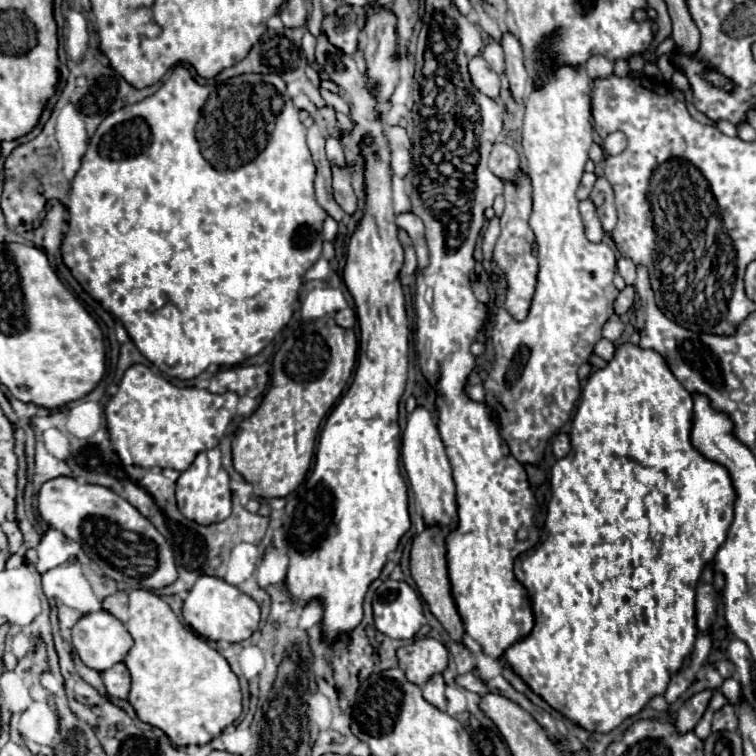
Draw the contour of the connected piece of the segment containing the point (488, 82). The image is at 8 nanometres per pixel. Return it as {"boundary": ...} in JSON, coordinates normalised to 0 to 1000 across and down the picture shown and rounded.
{"boundary":[[[636,73],[626,75],[620,83],[620,97],[626,104],[626,112],[644,128],[655,131],[660,126],[660,99],[642,83]]]}

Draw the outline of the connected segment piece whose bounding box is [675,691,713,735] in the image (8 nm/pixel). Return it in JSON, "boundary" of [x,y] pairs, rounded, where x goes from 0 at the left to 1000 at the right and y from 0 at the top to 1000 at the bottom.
{"boundary":[[[927,914],[901,933],[901,938],[896,940],[896,954],[893,954],[893,967],[898,972],[917,967],[917,962],[925,956],[925,951],[930,948],[930,943],[935,938],[940,919],[943,919],[943,914]]]}

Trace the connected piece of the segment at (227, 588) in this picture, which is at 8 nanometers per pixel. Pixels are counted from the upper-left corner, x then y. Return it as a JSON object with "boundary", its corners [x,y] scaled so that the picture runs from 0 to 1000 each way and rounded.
{"boundary":[[[266,761],[242,798],[242,819],[261,840],[271,845],[279,845],[279,848],[295,845],[303,851],[313,851],[313,848],[329,845],[340,835],[343,800],[311,774],[303,774],[290,763]]]}

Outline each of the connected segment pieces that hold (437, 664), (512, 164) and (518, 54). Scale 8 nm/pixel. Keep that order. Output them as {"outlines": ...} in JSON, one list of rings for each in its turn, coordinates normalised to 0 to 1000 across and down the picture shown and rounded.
{"outlines":[[[[549,845],[544,853],[536,853],[525,861],[528,880],[536,885],[536,893],[544,903],[560,909],[575,890],[591,885],[594,864],[586,851],[578,845]]],[[[655,189],[647,208],[647,224],[663,237],[681,237],[687,226],[684,200],[671,189]]],[[[668,44],[663,52],[663,62],[668,67],[668,99],[676,110],[676,123],[681,131],[692,134],[702,120],[702,99],[694,89],[694,75],[687,52],[679,44]]]]}

